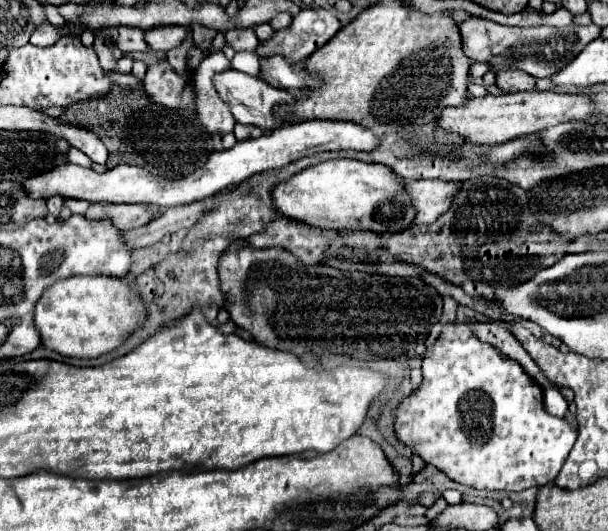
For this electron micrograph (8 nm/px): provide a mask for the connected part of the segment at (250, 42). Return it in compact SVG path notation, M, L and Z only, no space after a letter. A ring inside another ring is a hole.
M229 29L225 33L227 45L231 45L235 51L255 51L259 45L253 29Z

